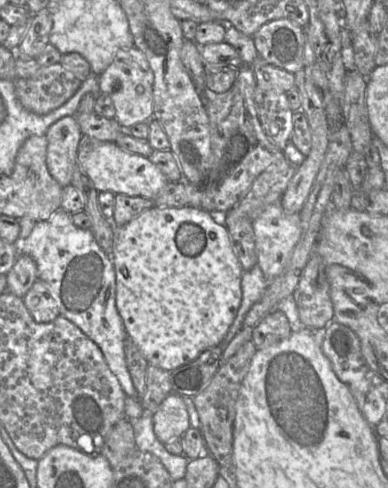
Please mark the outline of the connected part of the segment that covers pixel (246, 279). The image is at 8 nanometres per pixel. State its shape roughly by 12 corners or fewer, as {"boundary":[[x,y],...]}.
{"boundary":[[257,264],[243,272],[242,301],[229,331],[223,351],[243,327],[245,315],[261,298],[269,281]]}

